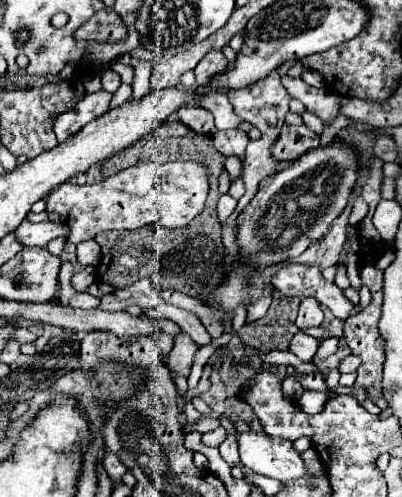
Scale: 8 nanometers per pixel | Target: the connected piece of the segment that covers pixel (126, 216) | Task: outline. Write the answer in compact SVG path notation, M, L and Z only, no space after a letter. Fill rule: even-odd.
M141 162L131 168L125 168L99 184L61 184L51 192L45 200L45 210L59 214L63 222L69 226L69 236L67 240L73 244L79 244L83 240L91 240L97 232L109 230L109 228L141 228L145 224L157 224L165 228L181 228L187 226L203 208L205 198L209 190L209 180L207 180L207 170L201 164L195 162L167 162L167 164L153 164L153 162Z

